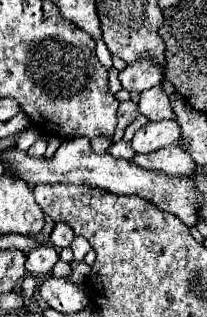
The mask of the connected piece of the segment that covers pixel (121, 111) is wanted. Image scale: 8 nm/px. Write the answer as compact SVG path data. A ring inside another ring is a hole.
M121 101L121 103L119 103L119 109L117 109L117 129L115 129L113 141L119 141L119 139L123 137L125 127L127 127L137 115L139 115L137 103L133 103L133 101Z

